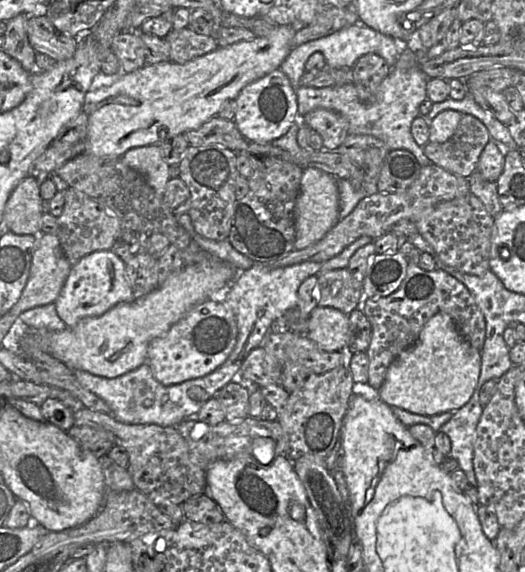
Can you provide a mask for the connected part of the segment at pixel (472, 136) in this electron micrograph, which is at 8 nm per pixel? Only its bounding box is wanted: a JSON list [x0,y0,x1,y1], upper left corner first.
[425,114,491,178]

